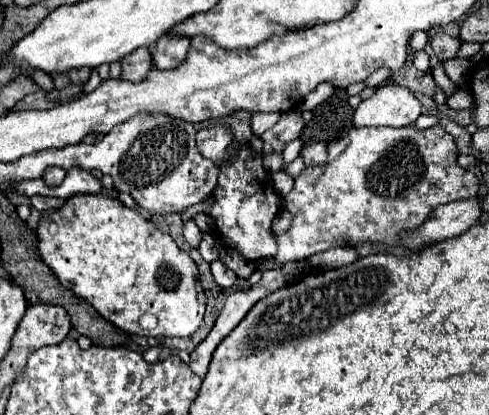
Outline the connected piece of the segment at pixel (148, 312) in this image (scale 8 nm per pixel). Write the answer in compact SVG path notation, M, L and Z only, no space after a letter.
M75 195L65 207L43 217L37 227L39 253L61 285L89 301L109 323L135 335L185 337L197 331L205 313L205 293L199 285L199 271L189 253L181 251L171 235L159 231L135 209L105 195Z

